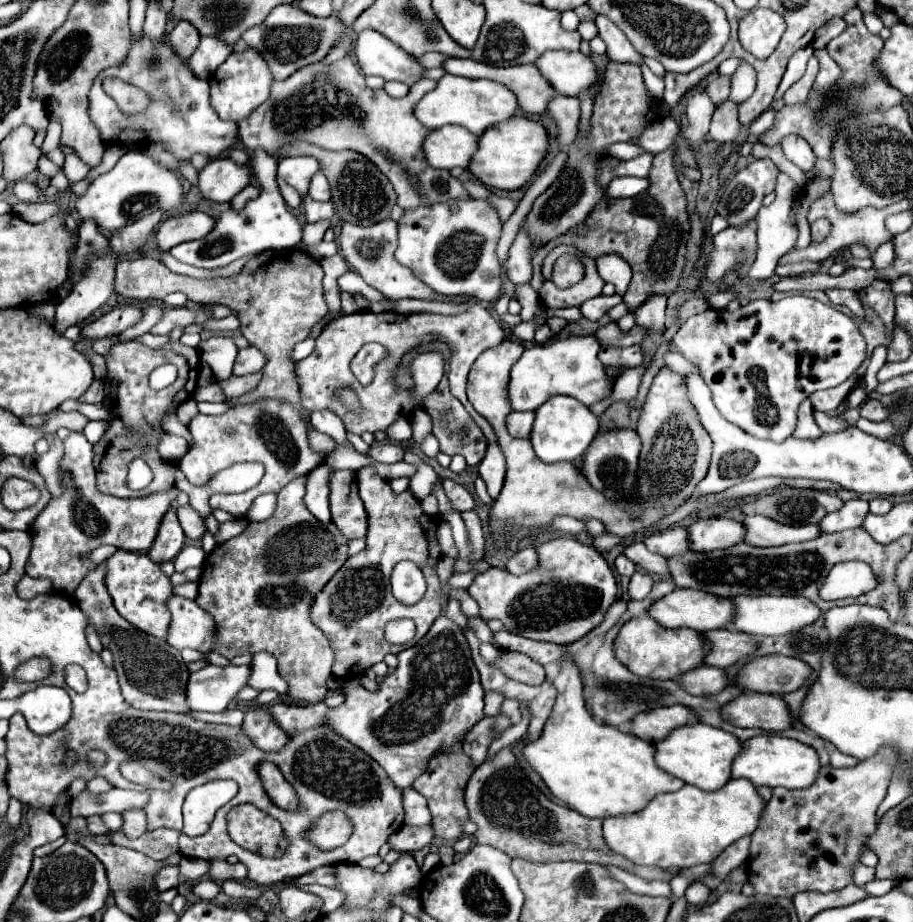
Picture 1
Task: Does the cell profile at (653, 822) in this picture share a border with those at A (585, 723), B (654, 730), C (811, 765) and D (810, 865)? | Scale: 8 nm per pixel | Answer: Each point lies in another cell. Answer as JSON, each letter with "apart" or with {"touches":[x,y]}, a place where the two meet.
{"A":{"touches":[646,805]},"B":"apart","C":{"touches":[747,779]},"D":{"touches":[759,819]}}

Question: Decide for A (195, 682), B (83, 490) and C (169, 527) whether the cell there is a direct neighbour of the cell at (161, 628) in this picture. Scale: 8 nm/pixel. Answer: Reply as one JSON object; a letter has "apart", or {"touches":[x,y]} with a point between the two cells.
{"A":"apart","B":{"touches":[132,550]},"C":{"touches":[152,559]}}

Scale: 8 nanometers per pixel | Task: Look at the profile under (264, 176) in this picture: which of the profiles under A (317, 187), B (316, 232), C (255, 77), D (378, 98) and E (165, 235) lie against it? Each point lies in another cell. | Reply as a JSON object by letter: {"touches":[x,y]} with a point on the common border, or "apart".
{"A":"apart","B":{"touches":[301,232]},"C":"apart","D":{"touches":[264,150]},"E":{"touches":[196,239]}}

